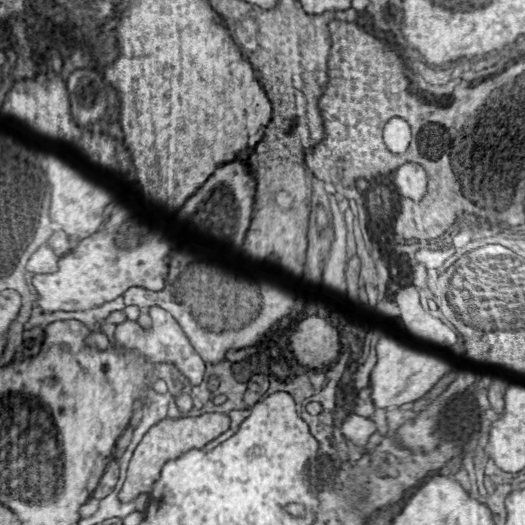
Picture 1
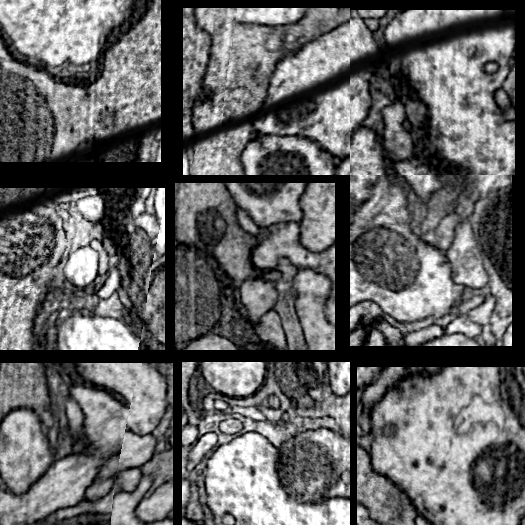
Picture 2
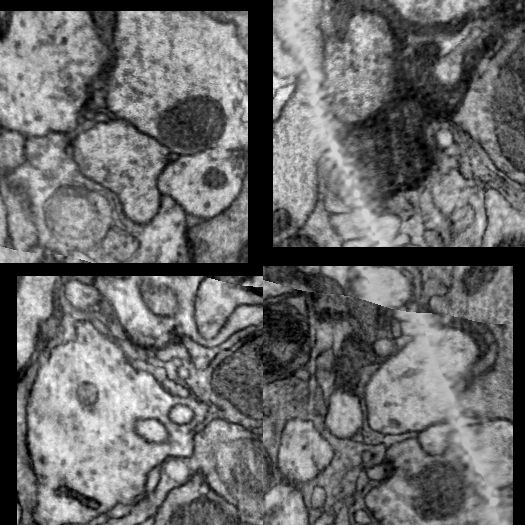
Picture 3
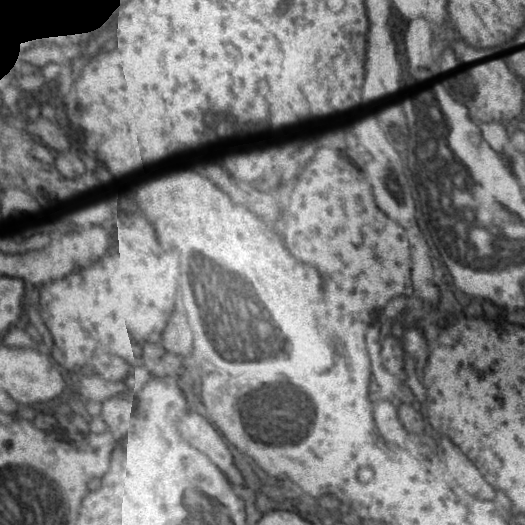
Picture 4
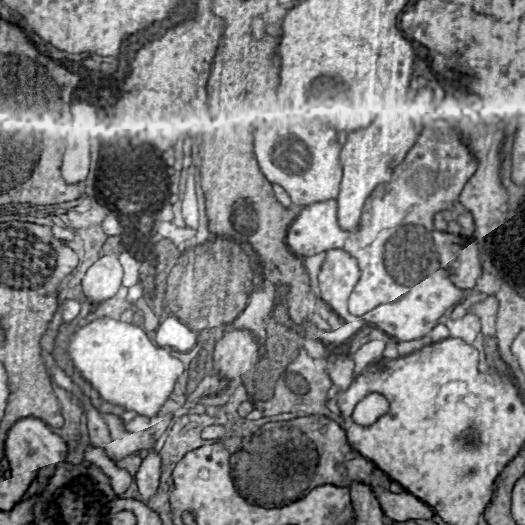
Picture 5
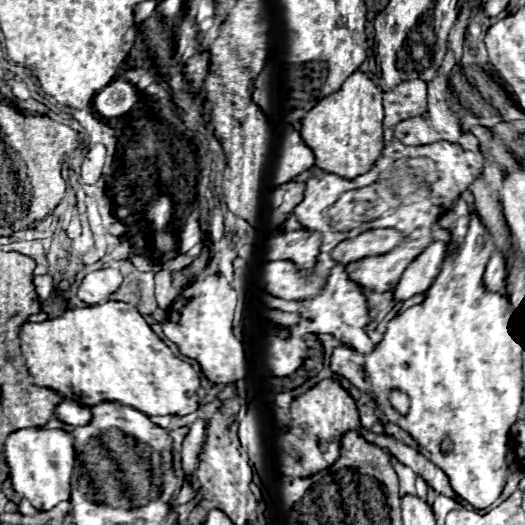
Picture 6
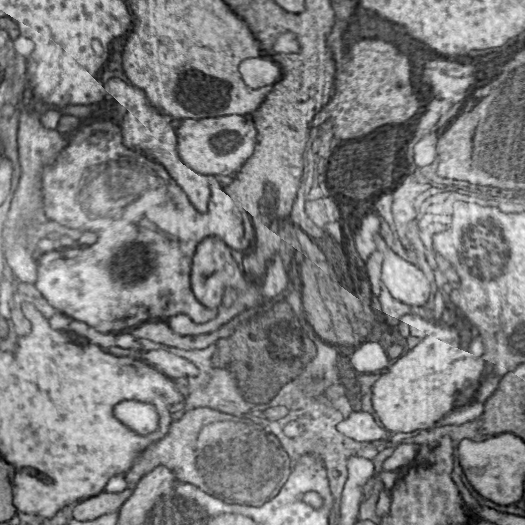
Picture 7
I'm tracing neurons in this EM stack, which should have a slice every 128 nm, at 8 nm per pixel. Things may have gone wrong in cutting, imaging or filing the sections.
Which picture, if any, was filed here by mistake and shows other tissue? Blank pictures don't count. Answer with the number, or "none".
4

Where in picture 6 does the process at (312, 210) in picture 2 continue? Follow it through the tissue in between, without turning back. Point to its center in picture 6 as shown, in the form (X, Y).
(343, 128)

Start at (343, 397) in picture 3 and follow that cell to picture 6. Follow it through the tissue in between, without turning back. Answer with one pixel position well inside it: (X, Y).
(197, 324)

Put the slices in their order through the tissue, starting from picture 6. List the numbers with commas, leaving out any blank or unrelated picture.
6, 3, 7, 5, 2, 1

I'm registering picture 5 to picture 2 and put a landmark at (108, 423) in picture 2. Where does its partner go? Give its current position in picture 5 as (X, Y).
(116, 432)

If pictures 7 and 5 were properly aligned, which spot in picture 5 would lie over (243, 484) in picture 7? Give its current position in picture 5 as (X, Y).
(273, 488)

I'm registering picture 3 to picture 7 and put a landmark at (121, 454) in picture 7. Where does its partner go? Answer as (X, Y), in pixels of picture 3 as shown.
(156, 472)

